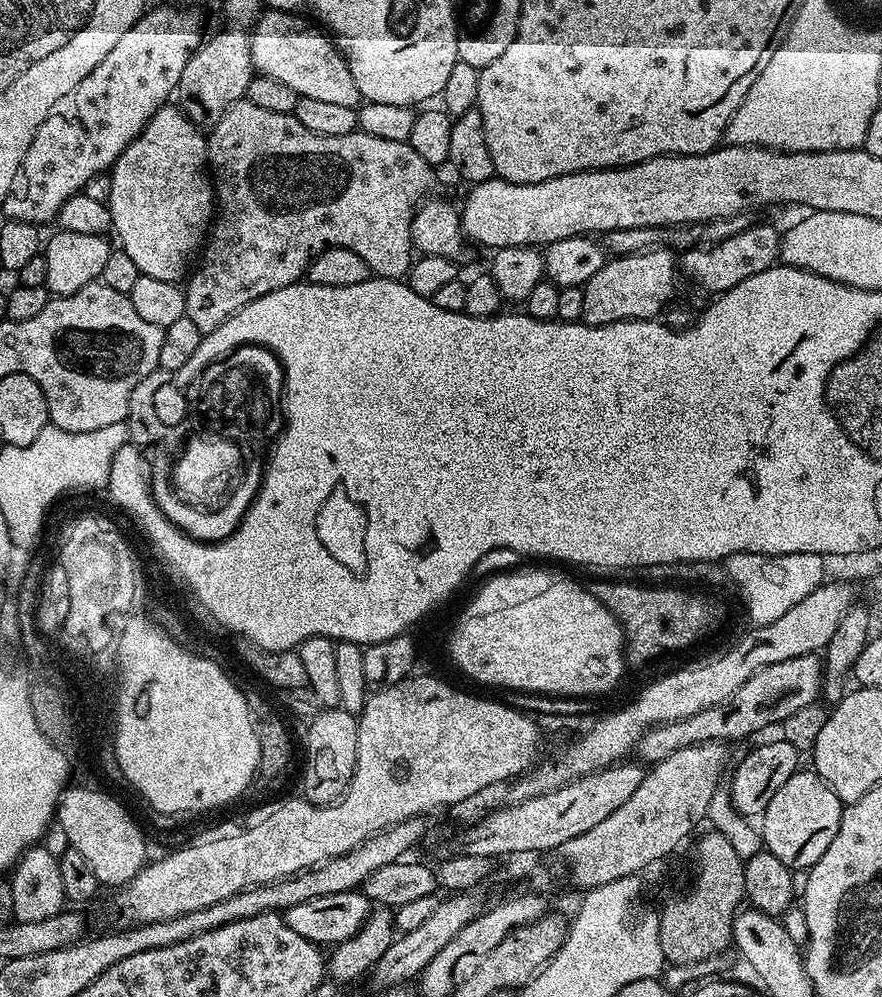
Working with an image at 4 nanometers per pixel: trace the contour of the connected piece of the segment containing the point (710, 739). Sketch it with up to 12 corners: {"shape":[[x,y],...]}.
{"shape":[[819,655],[746,678],[726,702],[647,729],[654,765],[686,746],[744,740],[817,703]]}

